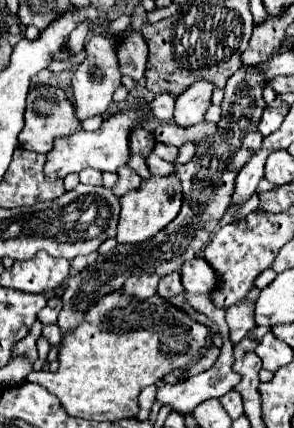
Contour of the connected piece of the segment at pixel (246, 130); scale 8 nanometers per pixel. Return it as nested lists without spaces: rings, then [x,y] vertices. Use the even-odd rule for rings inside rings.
[[[242,67],[238,69],[224,87],[224,101],[222,101],[222,119],[218,123],[218,131],[208,139],[196,145],[196,155],[186,165],[176,165],[176,177],[184,189],[184,203],[176,221],[156,233],[156,237],[140,243],[140,245],[118,245],[114,251],[100,255],[92,265],[84,271],[76,273],[66,281],[62,293],[62,311],[58,315],[58,327],[62,335],[72,333],[86,317],[86,311],[96,305],[96,301],[108,293],[120,291],[122,283],[132,275],[158,275],[164,277],[166,273],[178,271],[186,261],[196,259],[206,249],[208,241],[212,239],[218,221],[226,213],[234,187],[236,175],[240,169],[258,153],[262,145],[262,135],[258,129],[260,117],[266,109],[266,101],[262,97],[266,83],[264,71],[258,67]]]

